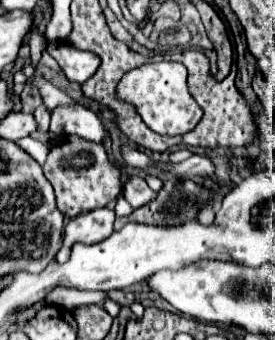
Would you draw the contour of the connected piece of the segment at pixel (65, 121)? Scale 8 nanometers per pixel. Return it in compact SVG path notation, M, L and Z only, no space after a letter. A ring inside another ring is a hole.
M78 102L72 106L58 106L52 110L50 132L54 132L56 136L76 134L96 144L106 142L106 128L102 120L92 110L88 110Z

